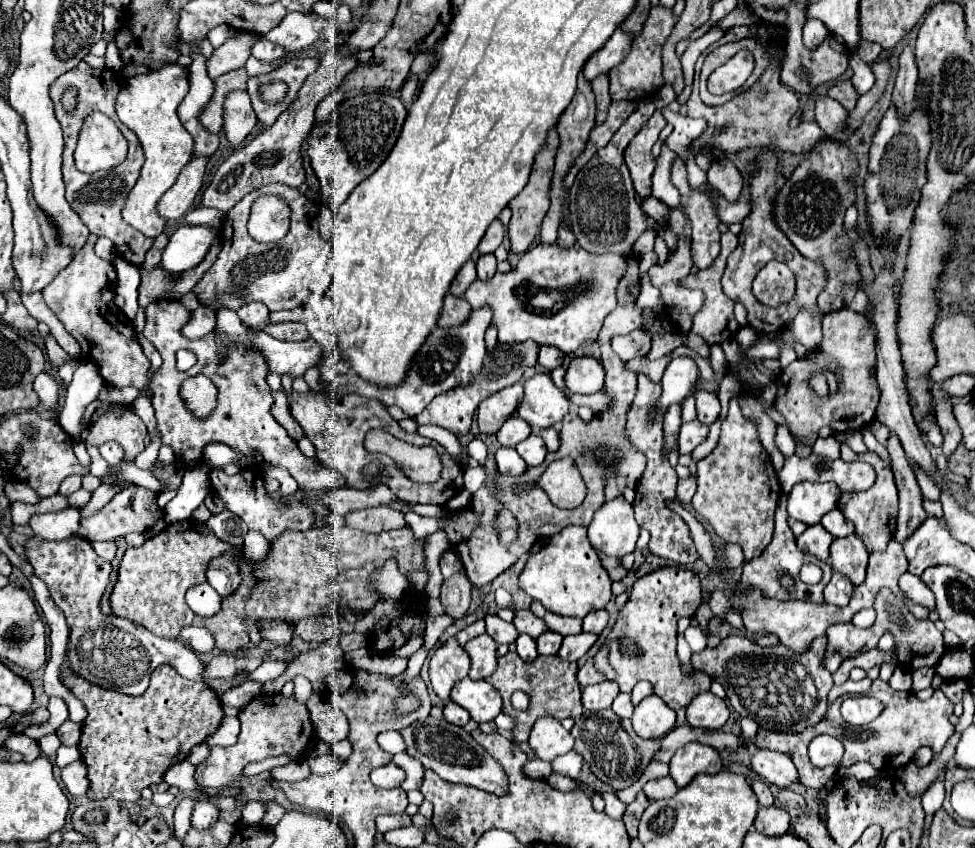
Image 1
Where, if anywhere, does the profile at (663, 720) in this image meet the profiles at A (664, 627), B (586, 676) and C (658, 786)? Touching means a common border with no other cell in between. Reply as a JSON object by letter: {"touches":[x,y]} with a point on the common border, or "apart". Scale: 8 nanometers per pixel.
{"A":{"touches":[664,701]},"B":"apart","C":"apart"}

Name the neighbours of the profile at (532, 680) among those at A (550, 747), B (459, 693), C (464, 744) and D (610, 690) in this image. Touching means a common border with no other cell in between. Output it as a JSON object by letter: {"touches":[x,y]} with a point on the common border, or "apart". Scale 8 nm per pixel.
{"A":{"touches":[538,719]},"B":{"touches":[497,691]},"C":"apart","D":{"touches":[581,698]}}

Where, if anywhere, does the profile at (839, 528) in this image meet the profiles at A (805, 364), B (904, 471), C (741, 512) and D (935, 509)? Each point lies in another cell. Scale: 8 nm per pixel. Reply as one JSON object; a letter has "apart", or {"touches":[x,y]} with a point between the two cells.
{"A":"apart","B":"apart","C":"apart","D":"apart"}

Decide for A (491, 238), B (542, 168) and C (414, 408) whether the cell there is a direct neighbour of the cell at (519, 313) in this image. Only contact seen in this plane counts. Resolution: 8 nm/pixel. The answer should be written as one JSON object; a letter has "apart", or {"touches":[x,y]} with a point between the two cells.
{"A":"apart","B":{"touches":[528,249]},"C":{"touches":[489,307]}}

